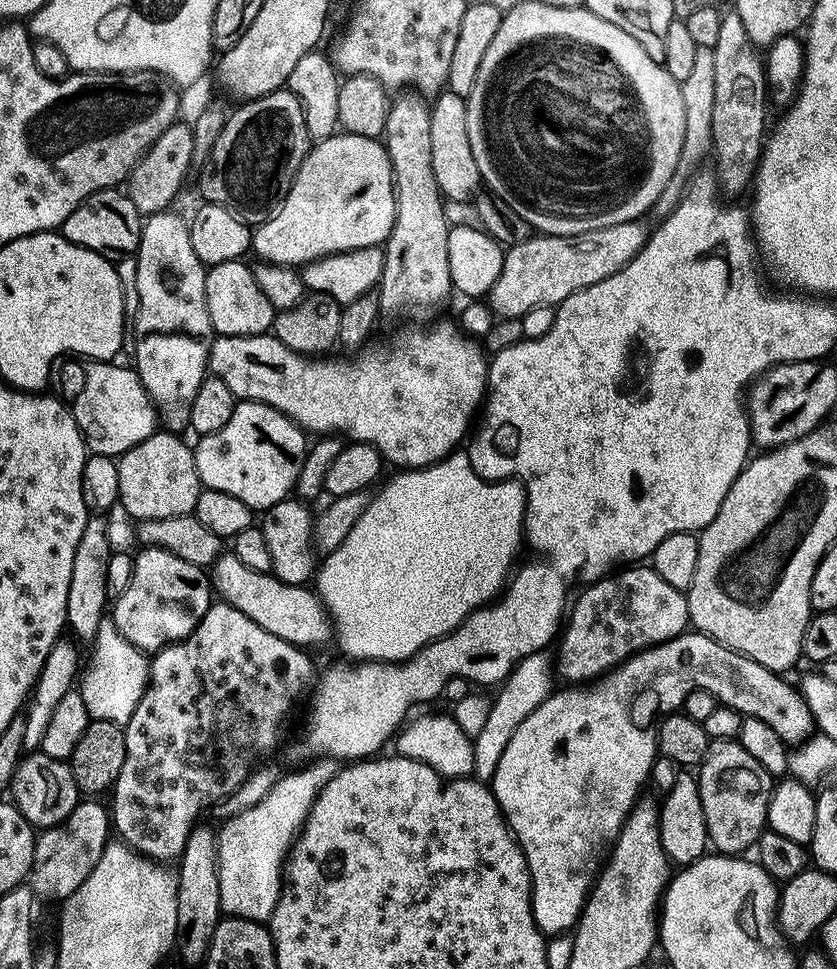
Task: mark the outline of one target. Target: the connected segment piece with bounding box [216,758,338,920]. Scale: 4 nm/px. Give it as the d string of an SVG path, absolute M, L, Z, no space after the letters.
M320 758L309 768L300 768L297 772L281 775L280 780L250 810L242 810L234 818L219 825L216 838L216 862L218 864L218 882L220 883L220 906L228 916L243 916L245 920L260 920L262 914L274 910L280 897L280 885L284 862L292 842L304 826L304 820L310 814L312 804L321 788L334 778L338 771L337 761Z

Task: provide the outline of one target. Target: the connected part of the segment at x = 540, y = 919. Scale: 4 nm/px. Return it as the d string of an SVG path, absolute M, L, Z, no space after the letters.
M685 630L681 636L675 636L666 642L655 644L653 648L644 648L641 652L634 653L630 659L623 660L611 672L604 673L595 682L588 682L583 686L564 686L561 692L553 691L541 702L538 710L534 710L534 714L530 714L530 718L526 718L526 722L522 722L522 726L518 726L518 730L514 730L514 734L510 734L510 742L506 742L506 750L502 750L502 756L498 758L498 766L492 775L490 787L493 794L496 795L496 805L504 813L504 819L508 821L508 829L512 831L517 844L524 852L524 862L528 865L528 873L532 879L534 922L540 927L545 937L556 938L559 937L556 936L559 932L564 932L567 928L568 931L575 929L576 922L580 919L580 911L584 909L584 904L588 901L588 893L592 891L593 883L598 875L598 865L605 853L609 851L610 845L619 836L620 829L628 821L628 815L631 814L633 806L637 800L641 799L643 792L640 791L643 790L644 783L647 782L648 775L652 772L652 763L658 760L655 727L665 714L681 711L684 699L694 691L708 692L715 698L717 705L732 708L739 712L741 717L762 718L762 722L766 722L766 726L770 726L770 730L774 730L774 734L778 734L778 738L782 738L785 745L799 746L813 735L812 715L803 696L793 685L791 688L784 678L770 671L765 664L759 664L751 656L744 656L741 652L730 650L725 644L720 644L714 638L707 636L705 632L695 630Z

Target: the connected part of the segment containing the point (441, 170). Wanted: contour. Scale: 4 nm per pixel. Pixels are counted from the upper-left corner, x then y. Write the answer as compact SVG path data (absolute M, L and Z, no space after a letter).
M443 91L430 104L430 147L434 157L434 178L438 178L440 195L445 201L468 200L475 197L482 181L474 150L470 150L470 134L466 126L470 108L465 97Z

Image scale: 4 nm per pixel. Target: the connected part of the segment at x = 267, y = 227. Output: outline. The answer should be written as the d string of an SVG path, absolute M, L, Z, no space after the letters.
M333 134L309 147L308 156L302 162L282 206L253 231L251 251L257 252L261 261L270 264L303 266L311 260L332 256L335 252L383 245L394 226L395 217L396 191L392 185L392 167L387 148L380 140Z

